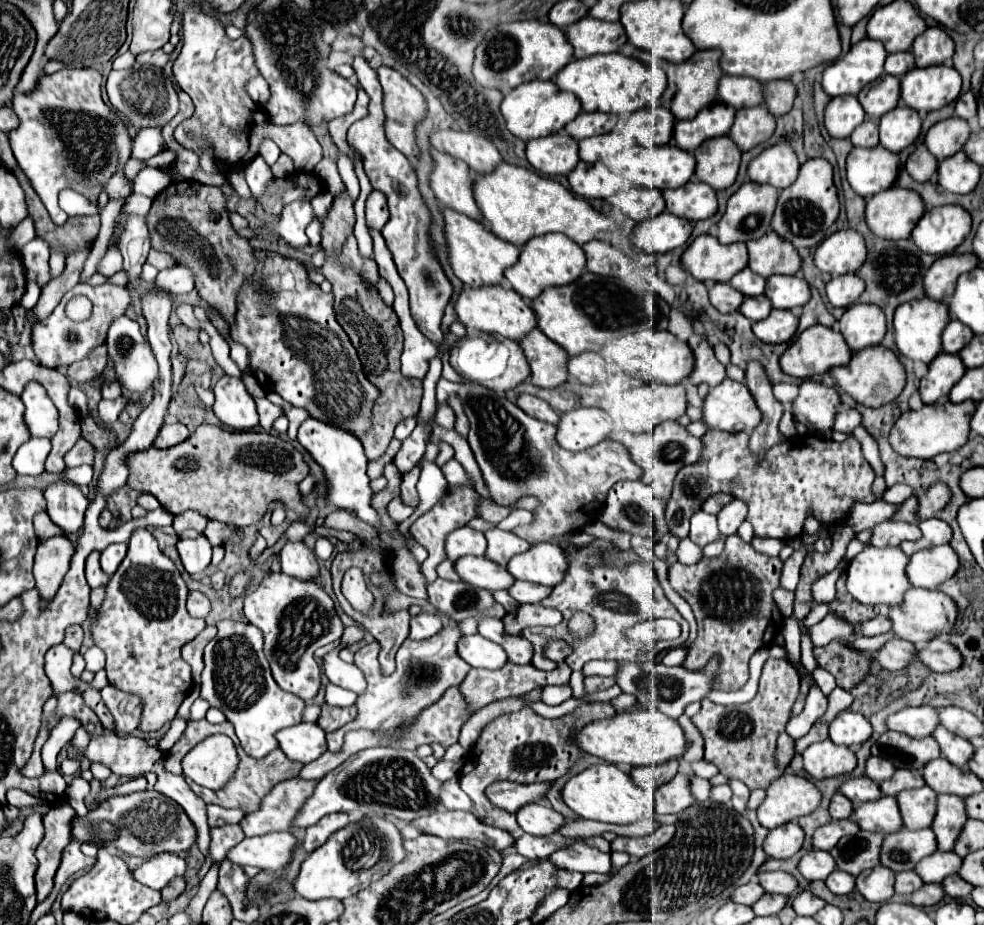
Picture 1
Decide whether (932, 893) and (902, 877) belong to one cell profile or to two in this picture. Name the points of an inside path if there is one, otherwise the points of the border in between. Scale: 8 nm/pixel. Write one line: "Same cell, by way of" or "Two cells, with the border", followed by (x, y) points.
Two cells, with the border (908, 899), (911, 897), (911, 894), (914, 894), (917, 890), (920, 890), (920, 887), (923, 887), (926, 883)

